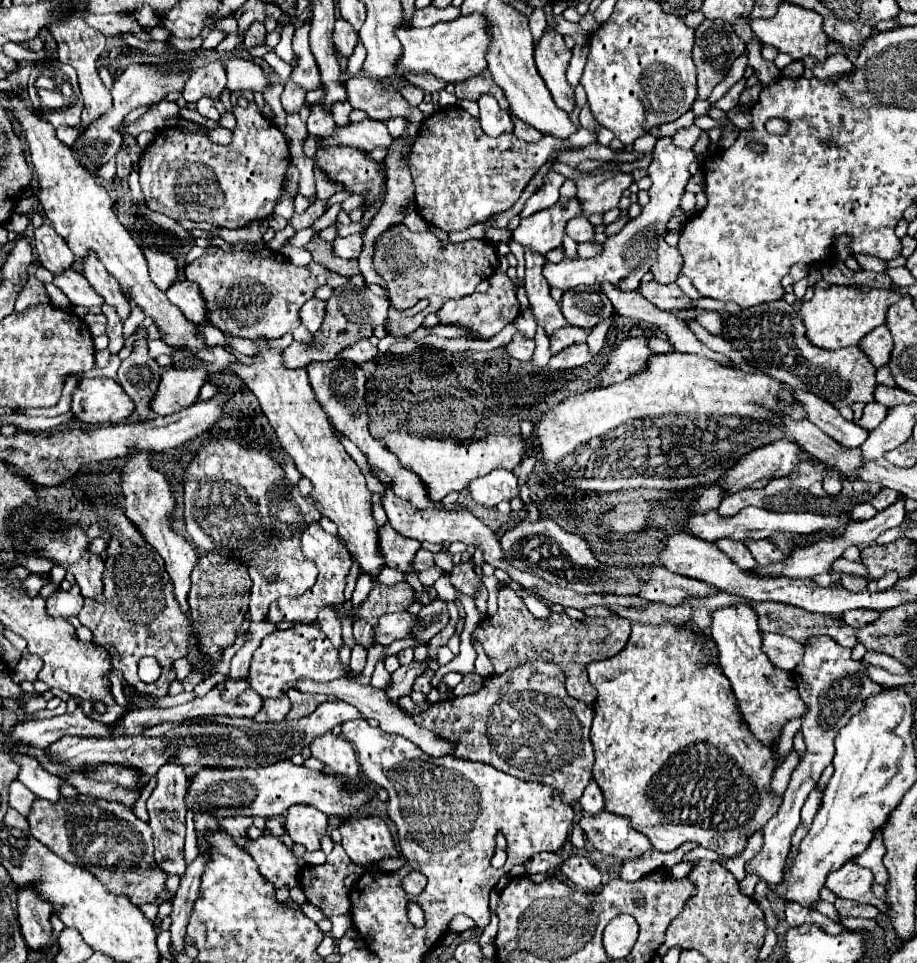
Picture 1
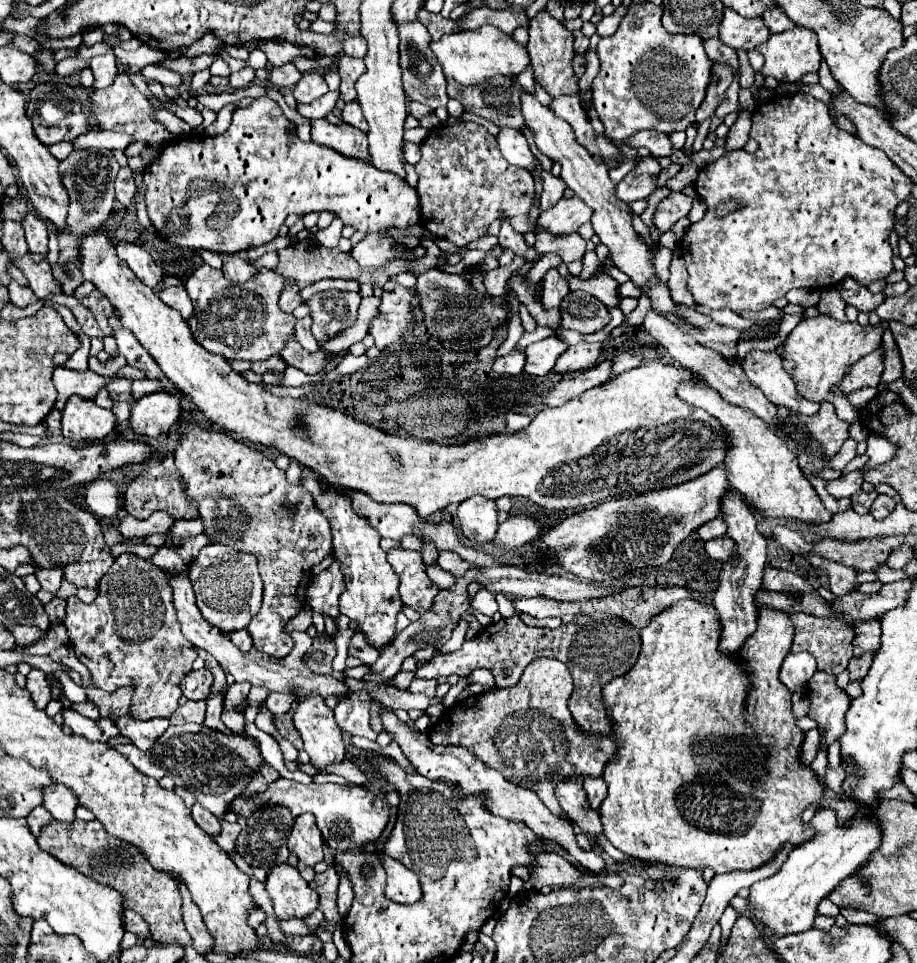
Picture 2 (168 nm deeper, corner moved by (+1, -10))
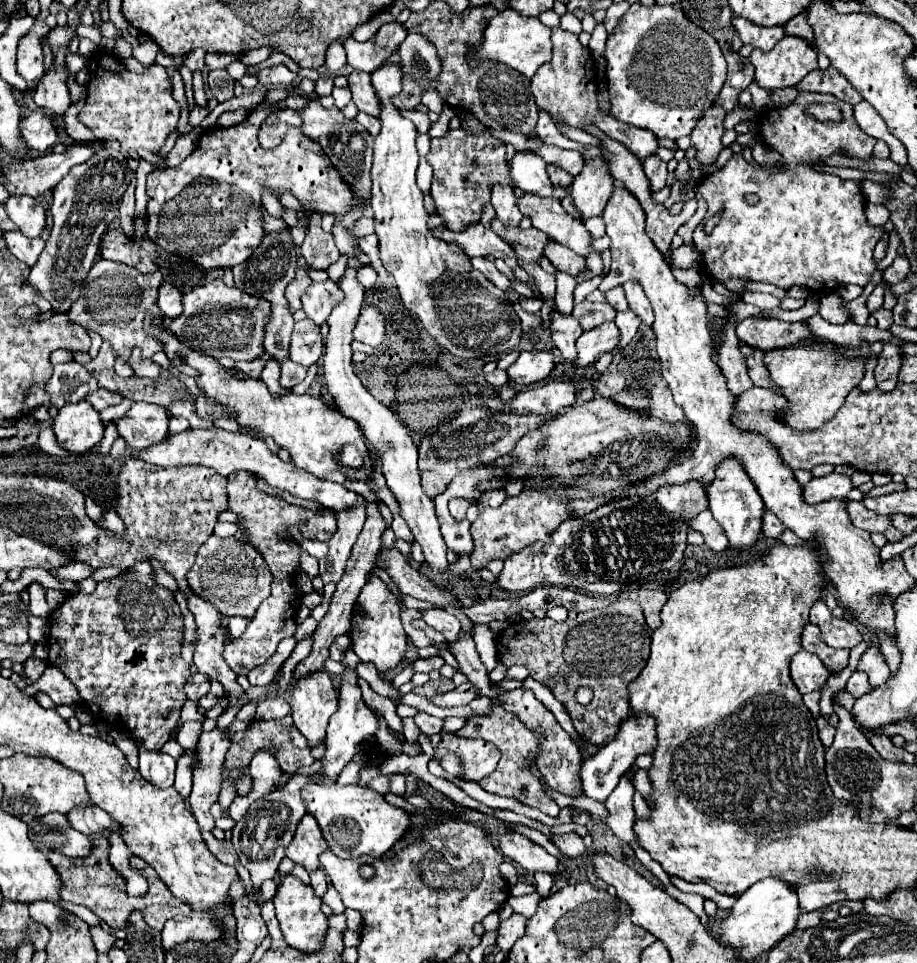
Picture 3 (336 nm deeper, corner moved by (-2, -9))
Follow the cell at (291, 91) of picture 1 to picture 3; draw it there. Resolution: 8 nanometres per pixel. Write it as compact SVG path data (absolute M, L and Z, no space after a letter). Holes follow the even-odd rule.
M322 75L322 77L314 83L314 93L316 93L318 97L324 97L324 95L330 95L330 93L332 93L332 87L334 87L332 77Z

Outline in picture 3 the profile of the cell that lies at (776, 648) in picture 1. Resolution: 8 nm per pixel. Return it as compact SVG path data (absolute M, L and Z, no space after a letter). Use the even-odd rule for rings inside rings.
M798 651L790 663L790 675L798 691L804 695L810 691L820 691L820 687L830 677L830 671L824 667L824 663L820 663L816 655L808 651Z

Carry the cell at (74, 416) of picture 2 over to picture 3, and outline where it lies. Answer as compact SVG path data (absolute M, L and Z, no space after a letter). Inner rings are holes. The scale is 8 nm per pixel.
M88 401L66 403L54 419L54 433L66 451L80 455L102 441L104 423Z

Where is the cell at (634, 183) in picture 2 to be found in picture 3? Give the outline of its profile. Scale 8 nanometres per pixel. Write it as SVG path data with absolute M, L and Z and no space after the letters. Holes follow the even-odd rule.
M652 155L652 157L644 159L642 167L644 167L644 173L646 173L648 181L650 181L650 189L660 191L666 185L666 173L668 173L666 163L660 157Z

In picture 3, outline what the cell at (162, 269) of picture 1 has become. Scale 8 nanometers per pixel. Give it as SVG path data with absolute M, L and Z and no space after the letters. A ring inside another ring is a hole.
M112 229L100 239L100 253L108 261L124 263L130 267L136 267L140 273L150 273L156 271L158 267L146 257L148 253L132 239L128 239L122 231Z

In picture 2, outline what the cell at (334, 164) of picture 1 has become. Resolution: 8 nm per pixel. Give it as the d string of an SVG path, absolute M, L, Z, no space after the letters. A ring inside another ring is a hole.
M261 96L251 106L237 108L231 126L219 136L187 136L173 140L161 150L159 158L143 170L147 188L145 202L155 230L175 248L237 254L271 242L279 234L287 214L303 216L327 210L337 214L343 224L353 226L363 234L375 232L377 228L405 228L419 224L421 212L417 208L417 190L405 180L391 172L381 172L369 162L341 156L333 152L333 148L303 142L299 136L291 136L291 128L293 122L283 114L279 104Z

